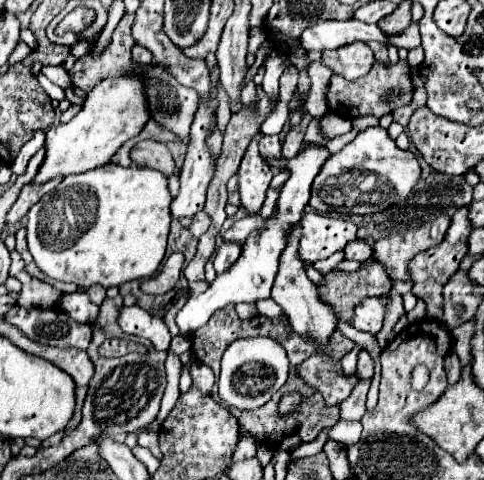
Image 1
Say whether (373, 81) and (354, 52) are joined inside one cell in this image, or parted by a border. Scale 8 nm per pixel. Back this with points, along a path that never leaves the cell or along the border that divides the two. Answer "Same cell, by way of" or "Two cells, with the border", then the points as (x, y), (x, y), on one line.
Two cells, with the border (334, 74), (342, 75), (345, 79), (354, 81), (355, 79), (365, 77), (376, 61)

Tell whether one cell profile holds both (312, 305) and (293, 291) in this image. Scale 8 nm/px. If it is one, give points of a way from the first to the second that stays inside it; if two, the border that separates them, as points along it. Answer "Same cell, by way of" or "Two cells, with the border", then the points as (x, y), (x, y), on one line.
Same cell, by way of (308, 297)

